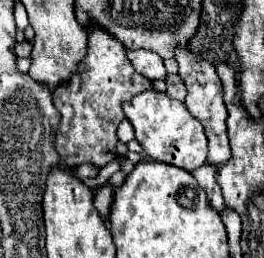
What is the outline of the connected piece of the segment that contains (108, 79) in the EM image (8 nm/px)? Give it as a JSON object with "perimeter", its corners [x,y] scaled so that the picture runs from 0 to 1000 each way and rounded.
{"perimeter":[[[379,97],[333,105],[333,198],[303,252],[311,260],[295,260],[250,322],[197,353],[205,415],[235,446],[212,516],[212,585],[235,609],[235,632],[258,647],[295,647],[326,624],[356,632],[364,647],[394,647],[439,616],[439,500],[470,461],[470,391],[576,345],[576,314],[538,298],[492,252],[477,182]]]}

